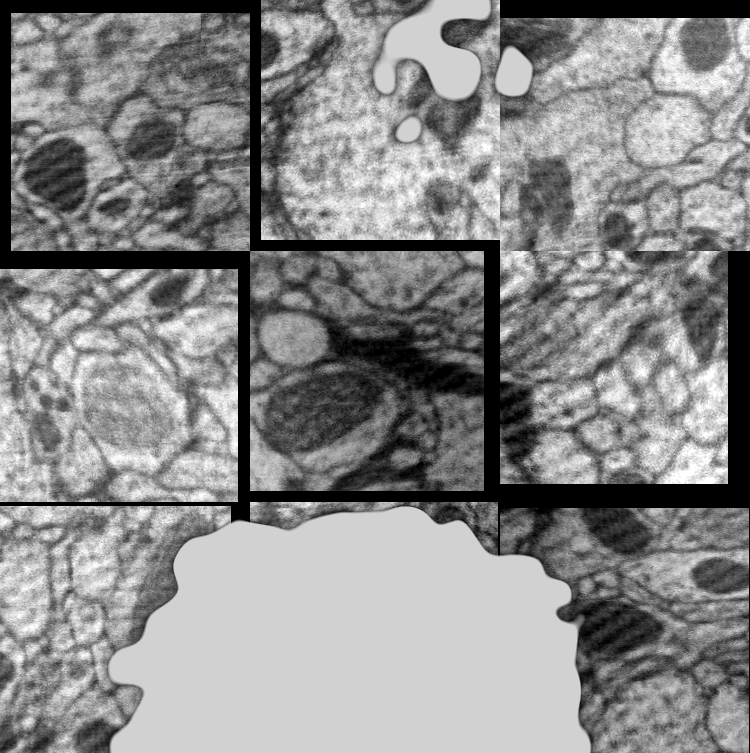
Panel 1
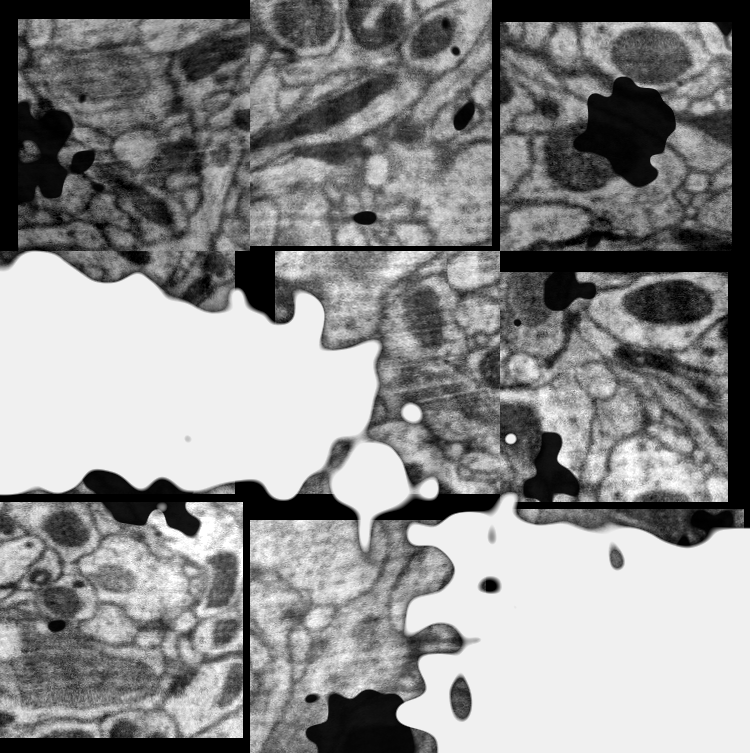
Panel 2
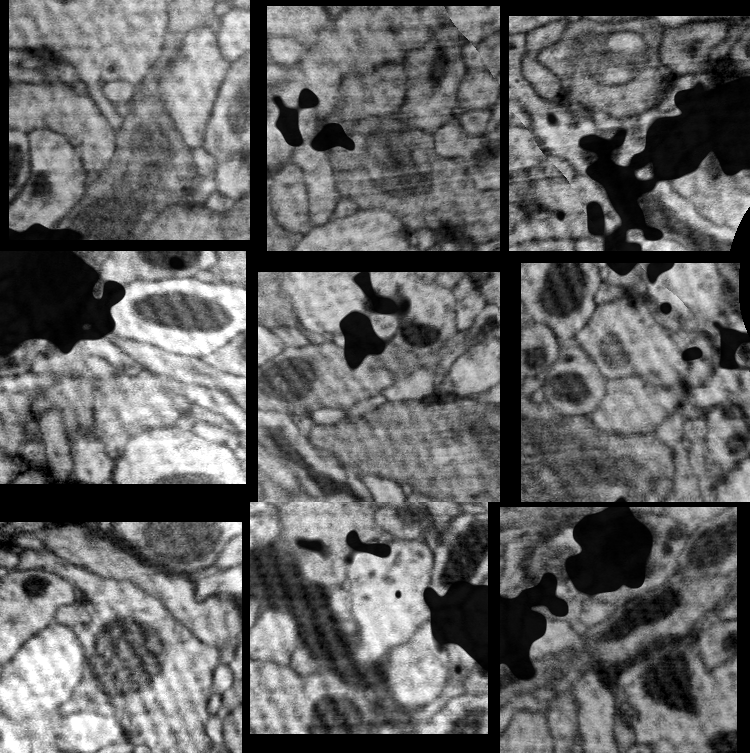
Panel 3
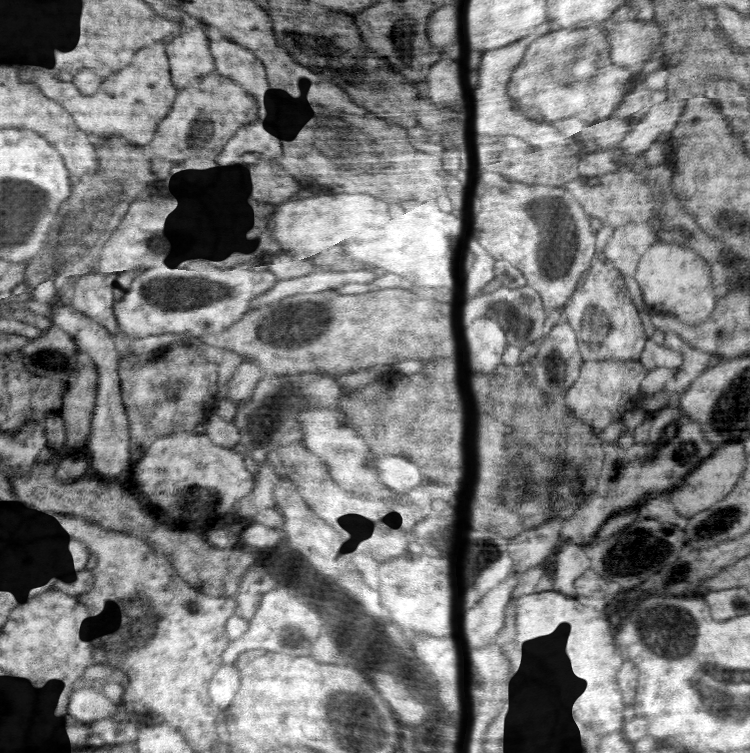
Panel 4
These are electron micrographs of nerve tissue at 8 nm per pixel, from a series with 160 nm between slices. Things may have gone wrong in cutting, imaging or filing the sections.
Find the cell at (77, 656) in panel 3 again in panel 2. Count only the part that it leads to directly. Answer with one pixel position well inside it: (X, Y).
(509, 158)

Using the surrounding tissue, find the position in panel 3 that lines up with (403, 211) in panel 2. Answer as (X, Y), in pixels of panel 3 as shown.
(664, 747)

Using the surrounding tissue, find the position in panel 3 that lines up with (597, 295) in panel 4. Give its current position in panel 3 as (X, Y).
(612, 312)

